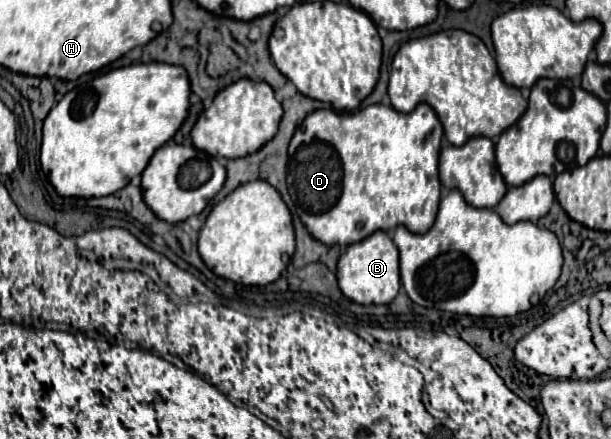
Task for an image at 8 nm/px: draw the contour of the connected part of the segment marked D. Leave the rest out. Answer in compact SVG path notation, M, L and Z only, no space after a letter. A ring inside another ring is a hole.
M371 104L363 110L345 114L333 110L311 112L289 144L289 192L301 222L313 238L327 246L349 246L377 230L387 232L401 224L411 232L425 234L433 226L439 206L442 185L437 158L441 151L441 138L443 126L427 104L419 104L409 114L401 114L383 104Z

